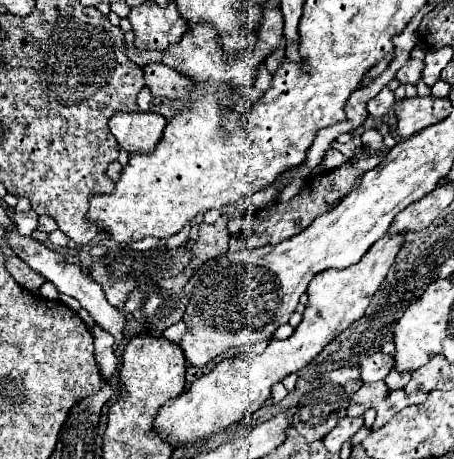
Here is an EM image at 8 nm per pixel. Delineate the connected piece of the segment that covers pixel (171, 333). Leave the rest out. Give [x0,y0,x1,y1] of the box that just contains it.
[164,321,186,343]

